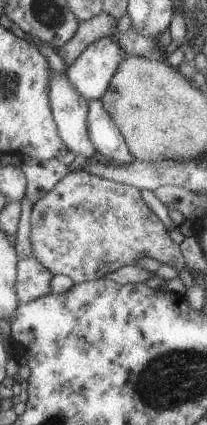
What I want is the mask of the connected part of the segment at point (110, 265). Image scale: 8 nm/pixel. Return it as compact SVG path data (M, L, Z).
M84 170L81 171L72 171L70 174L64 176L56 186L47 192L38 202L33 204L33 209L31 212L31 243L33 248L33 257L47 268L50 272L53 272L54 275L66 275L72 278L75 283L85 283L91 280L96 280L102 277L105 277L106 274L110 274L110 272L114 272L114 270L118 270L118 268L123 267L132 267L136 264L137 260L140 258L144 258L144 256L148 256L150 258L154 258L154 260L160 260L160 249L161 248L172 248L168 254L166 254L166 264L174 267L181 271L186 267L186 263L184 262L184 256L182 252L178 252L178 248L180 245L174 243L170 236L168 235L169 230L166 228L164 223L160 221L160 218L154 214L152 209L150 209L144 200L142 199L141 189L136 188L132 185L120 184L114 181L109 181L106 179L101 179L87 173Z

